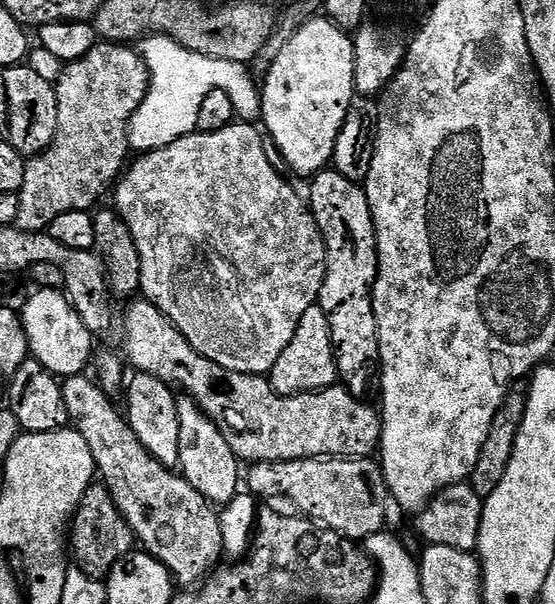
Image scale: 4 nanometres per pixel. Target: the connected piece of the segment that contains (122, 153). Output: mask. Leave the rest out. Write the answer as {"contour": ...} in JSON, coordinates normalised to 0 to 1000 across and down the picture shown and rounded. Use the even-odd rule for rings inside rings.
{"contour":[[[178,70],[169,75],[159,89],[142,99],[128,99],[117,108],[108,121],[105,132],[97,139],[97,149],[103,167],[103,197],[101,222],[94,228],[88,245],[67,258],[56,258],[49,263],[47,280],[43,281],[43,308],[32,318],[32,333],[36,334],[36,354],[32,356],[31,376],[40,384],[79,384],[88,379],[90,371],[108,354],[123,354],[124,349],[162,351],[169,343],[168,338],[189,321],[200,316],[202,306],[222,290],[223,273],[229,270],[227,252],[236,250],[234,243],[234,199],[245,189],[249,177],[259,169],[259,162],[270,147],[270,119],[267,109],[256,99],[254,93],[240,78],[222,76],[213,70]]]}

